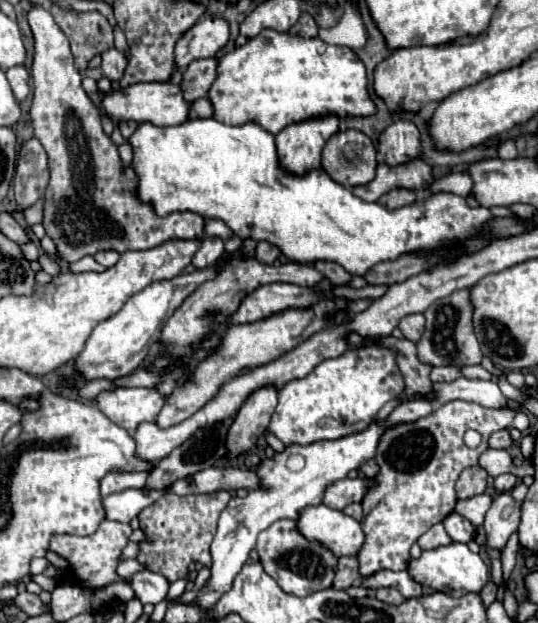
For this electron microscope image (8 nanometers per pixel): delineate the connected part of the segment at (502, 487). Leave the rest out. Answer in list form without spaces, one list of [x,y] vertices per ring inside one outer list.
[[[501,474],[495,478],[495,490],[497,492],[511,492],[517,484],[517,476],[515,474]]]

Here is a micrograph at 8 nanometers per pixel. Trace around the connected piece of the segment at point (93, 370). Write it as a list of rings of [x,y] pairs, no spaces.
[[[217,264],[207,266],[191,274],[179,274],[171,280],[157,280],[139,294],[131,296],[127,304],[113,318],[107,318],[95,326],[95,330],[87,340],[85,350],[75,360],[75,368],[79,370],[79,374],[85,380],[95,378],[115,380],[119,376],[127,376],[129,372],[133,372],[137,366],[141,366],[149,348],[159,340],[163,324],[173,316],[173,312],[183,304],[183,300],[189,294],[193,294],[203,282],[213,280],[217,272],[219,272]]]

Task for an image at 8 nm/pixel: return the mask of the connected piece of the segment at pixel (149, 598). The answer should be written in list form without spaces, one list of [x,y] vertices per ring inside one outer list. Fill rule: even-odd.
[[[143,570],[133,574],[133,592],[141,604],[147,602],[159,604],[167,596],[167,590],[169,590],[169,582],[165,580],[165,576],[157,572]]]

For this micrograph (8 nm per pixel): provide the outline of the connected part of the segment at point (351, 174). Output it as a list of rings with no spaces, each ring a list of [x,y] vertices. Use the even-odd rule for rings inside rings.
[[[341,130],[323,148],[323,170],[345,188],[375,178],[377,158],[371,138],[359,130]]]

